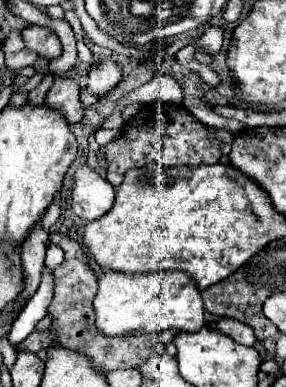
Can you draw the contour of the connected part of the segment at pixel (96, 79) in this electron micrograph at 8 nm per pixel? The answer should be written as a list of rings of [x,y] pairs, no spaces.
[[[103,59],[99,63],[93,63],[89,69],[89,91],[105,97],[121,79],[121,67],[115,59]]]

